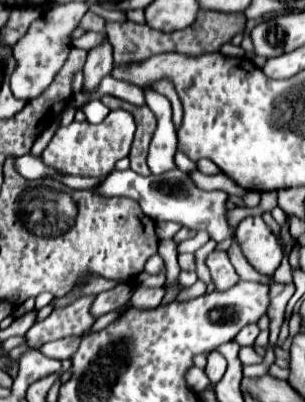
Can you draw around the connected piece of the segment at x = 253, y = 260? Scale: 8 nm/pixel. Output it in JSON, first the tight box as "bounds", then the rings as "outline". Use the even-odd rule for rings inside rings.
{"bounds":[235,216,283,276],"outline":[[[247,216],[239,222],[235,228],[235,240],[247,258],[247,262],[261,274],[261,276],[273,276],[273,272],[279,268],[283,252],[277,244],[277,238],[271,234],[269,226],[261,216]]]}

